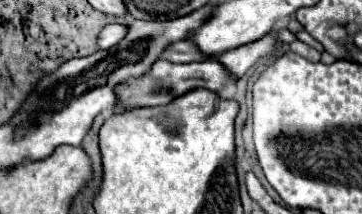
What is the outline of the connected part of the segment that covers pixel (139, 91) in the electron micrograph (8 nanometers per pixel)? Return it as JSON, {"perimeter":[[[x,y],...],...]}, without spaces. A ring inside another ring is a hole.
{"perimeter":[[[160,59],[158,63],[152,65],[150,73],[146,73],[140,79],[130,79],[128,83],[124,83],[124,85],[120,85],[116,89],[116,93],[120,97],[120,105],[116,107],[116,111],[122,111],[122,103],[124,103],[124,109],[166,105],[172,99],[176,99],[178,95],[184,95],[186,91],[196,89],[196,87],[204,87],[204,89],[210,89],[214,93],[220,93],[222,89],[234,85],[236,81],[238,79],[226,67],[222,67],[220,61],[214,61],[214,59],[202,61],[202,63],[186,63],[186,65],[176,65],[176,63],[170,63],[170,61]]]}

